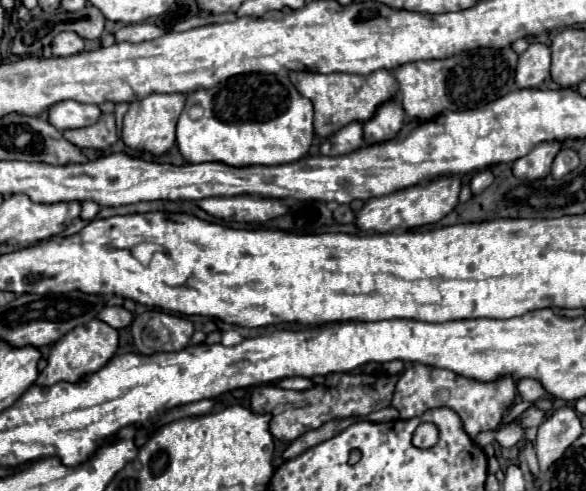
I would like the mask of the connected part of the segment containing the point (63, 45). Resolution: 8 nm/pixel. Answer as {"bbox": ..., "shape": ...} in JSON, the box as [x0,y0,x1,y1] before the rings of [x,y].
{"bbox":[53,32,85,56],"shape":[[[61,32],[53,40],[53,56],[73,56],[83,52],[85,40],[75,32]]]}

